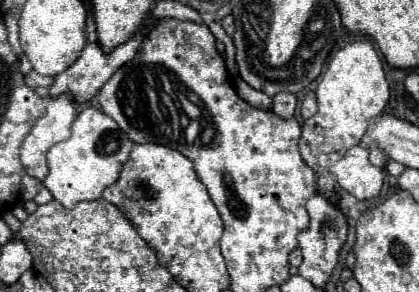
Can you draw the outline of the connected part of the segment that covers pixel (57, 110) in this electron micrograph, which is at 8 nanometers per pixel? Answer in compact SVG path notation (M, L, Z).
M69 94L51 98L47 102L47 114L35 122L33 130L27 134L21 146L21 164L29 176L37 178L39 182L45 180L45 176L49 174L47 150L53 144L69 138L73 120L75 108Z

